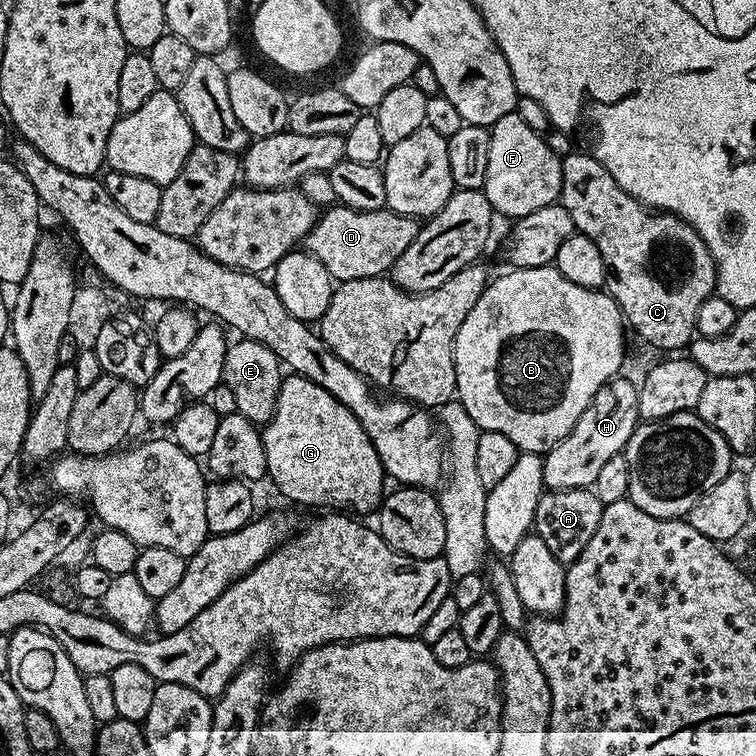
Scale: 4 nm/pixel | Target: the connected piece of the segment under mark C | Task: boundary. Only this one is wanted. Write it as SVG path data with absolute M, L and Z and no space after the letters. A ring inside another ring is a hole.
M572 152L563 157L562 190L558 202L566 214L570 214L576 231L598 246L611 276L606 291L616 300L627 327L631 331L633 328L650 347L661 348L664 351L661 353L675 353L672 352L675 348L687 349L696 332L698 306L716 291L714 261L699 234L681 216L653 210L635 200L618 186L618 182L614 182L614 178L610 178L610 170L589 153L587 156L584 152Z

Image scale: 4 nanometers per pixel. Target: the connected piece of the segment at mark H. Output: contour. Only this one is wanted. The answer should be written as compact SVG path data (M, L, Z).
M620 379L606 381L598 394L594 394L590 406L582 410L582 418L578 418L572 433L555 444L549 452L543 453L545 489L557 492L567 488L591 488L604 463L623 453L634 434L640 415L637 385Z

